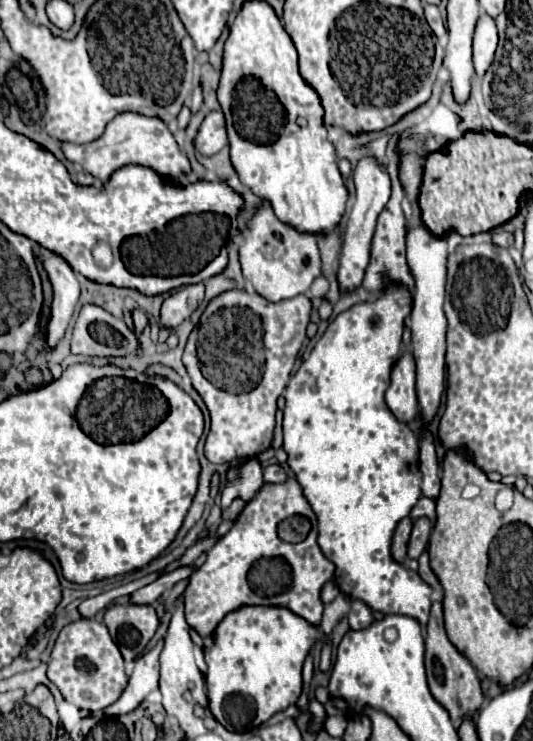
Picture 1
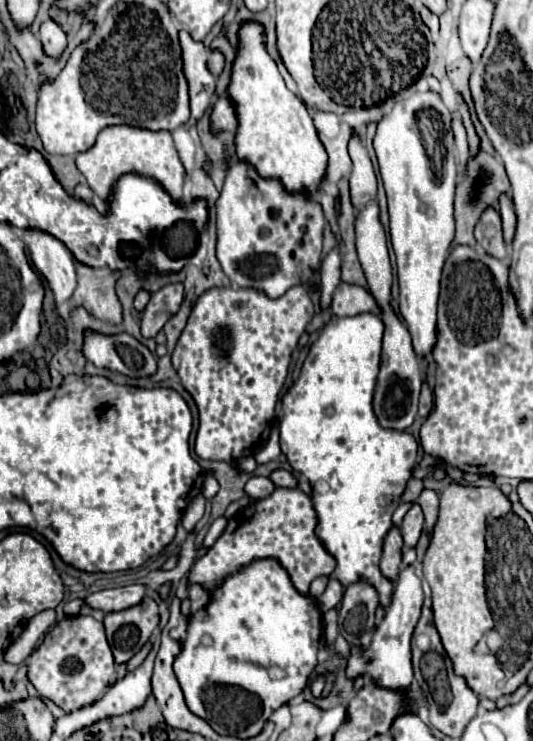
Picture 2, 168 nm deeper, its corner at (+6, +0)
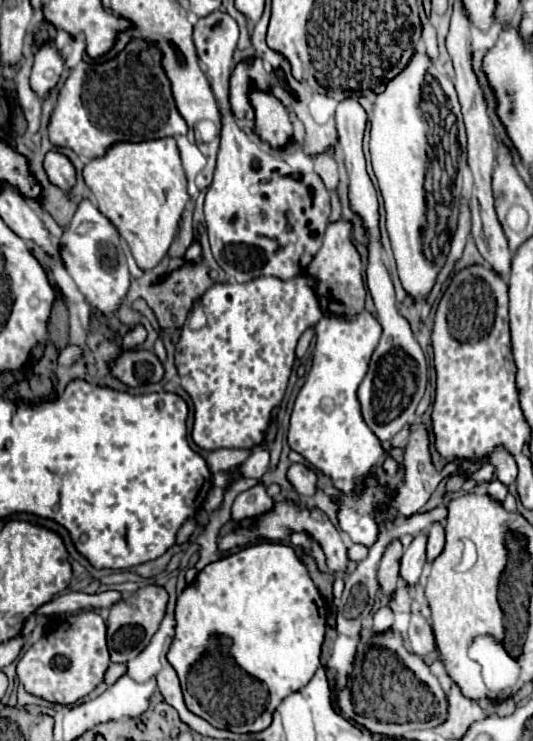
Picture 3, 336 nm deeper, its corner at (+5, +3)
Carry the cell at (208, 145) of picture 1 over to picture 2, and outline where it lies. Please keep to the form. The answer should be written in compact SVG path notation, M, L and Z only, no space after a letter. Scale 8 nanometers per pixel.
M221 98L213 104L211 112L211 132L235 132L237 130L237 118L231 112L233 106L229 106L229 98Z

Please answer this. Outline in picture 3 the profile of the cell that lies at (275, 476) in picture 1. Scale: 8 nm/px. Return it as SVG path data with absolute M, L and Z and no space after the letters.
M300 463L290 465L290 469L288 469L288 479L290 479L290 483L294 485L294 489L296 489L298 495L310 497L310 495L316 493L318 475L316 475L312 469L308 469L306 465L300 465Z

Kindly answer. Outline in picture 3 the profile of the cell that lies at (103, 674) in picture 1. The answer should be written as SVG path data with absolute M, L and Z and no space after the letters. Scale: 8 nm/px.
M84 611L58 621L40 641L36 641L18 661L16 673L24 689L50 703L72 705L86 697L104 677L110 663L106 647L106 625L98 613Z

